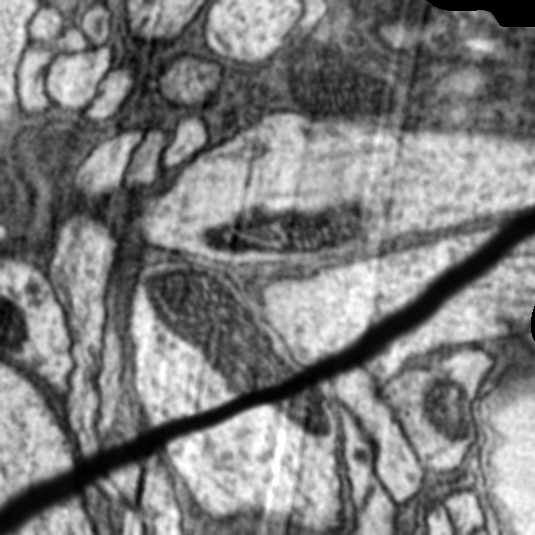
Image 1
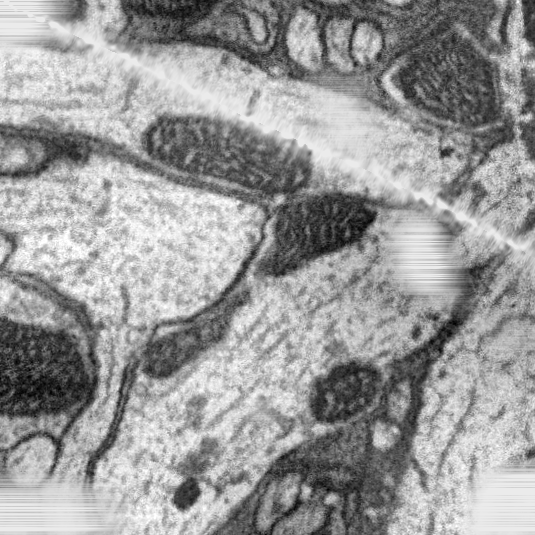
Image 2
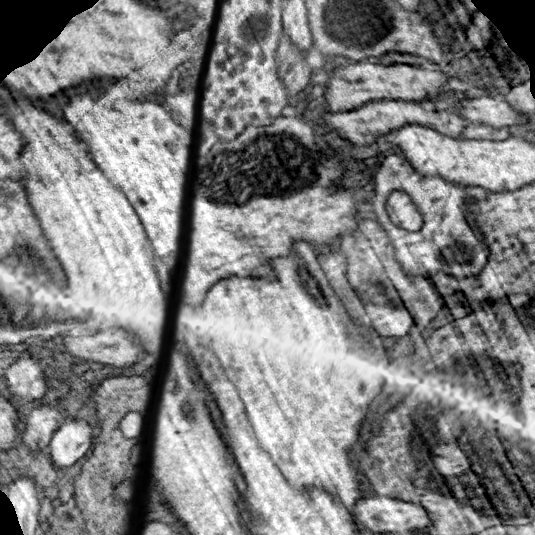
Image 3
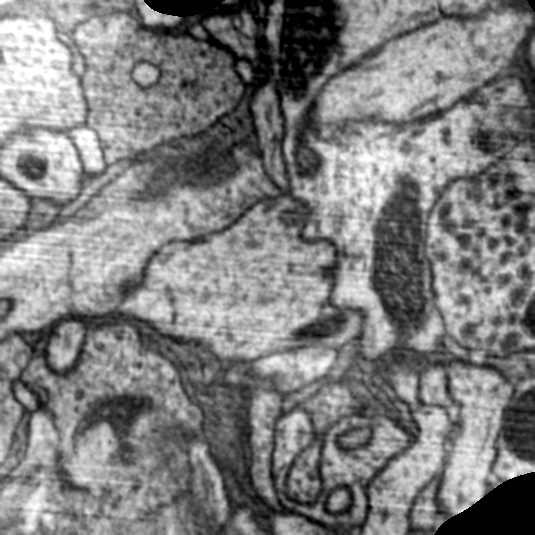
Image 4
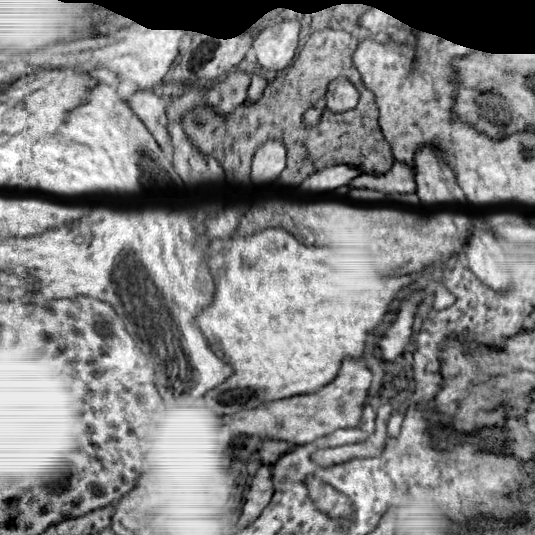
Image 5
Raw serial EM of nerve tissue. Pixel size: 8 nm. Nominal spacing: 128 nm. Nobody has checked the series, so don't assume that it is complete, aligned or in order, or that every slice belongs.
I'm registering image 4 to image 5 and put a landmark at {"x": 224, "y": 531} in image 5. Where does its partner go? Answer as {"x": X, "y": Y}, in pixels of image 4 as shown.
{"x": 417, "y": 429}

